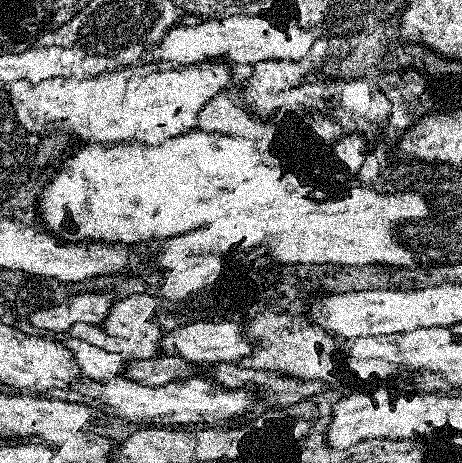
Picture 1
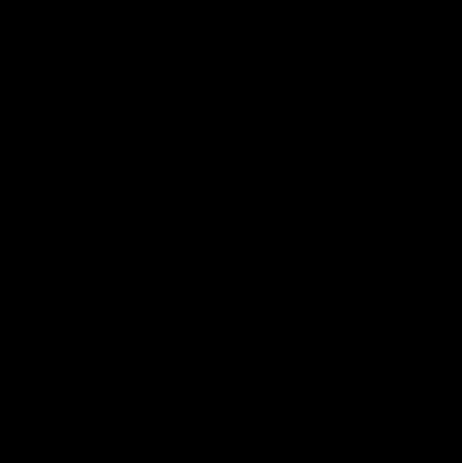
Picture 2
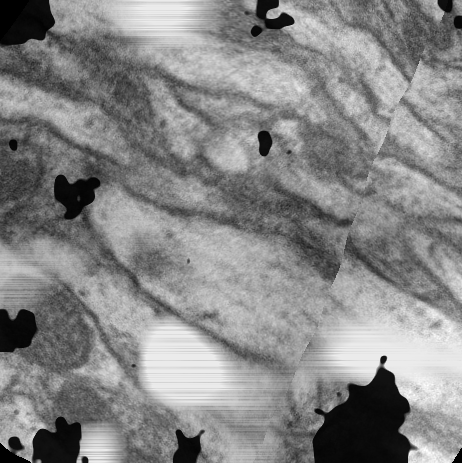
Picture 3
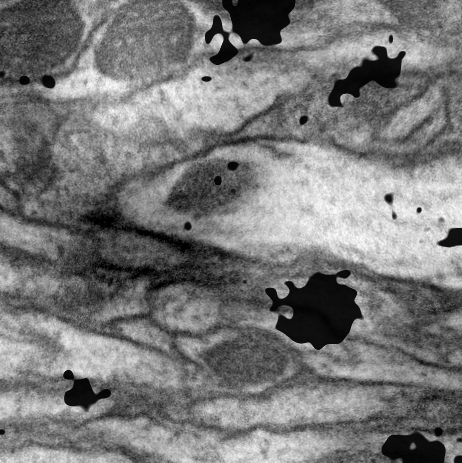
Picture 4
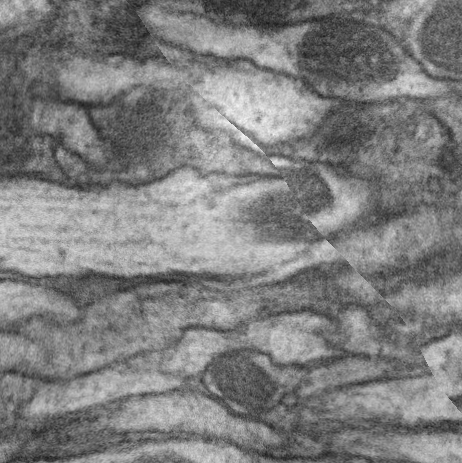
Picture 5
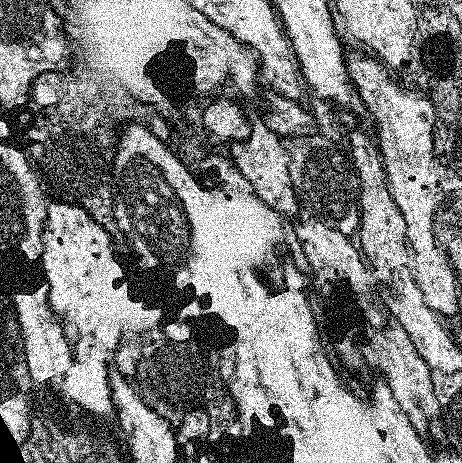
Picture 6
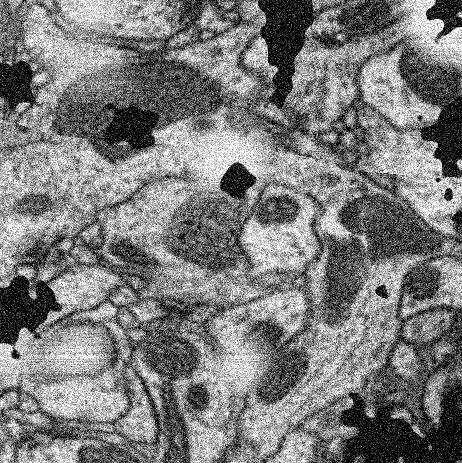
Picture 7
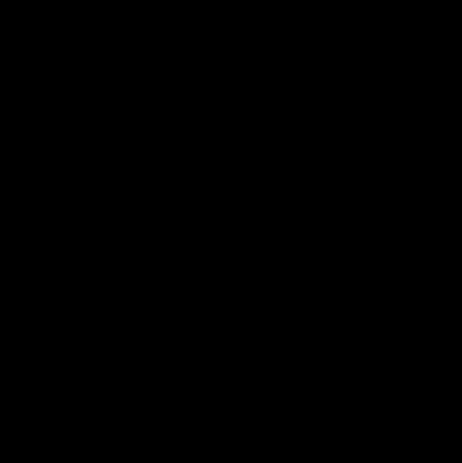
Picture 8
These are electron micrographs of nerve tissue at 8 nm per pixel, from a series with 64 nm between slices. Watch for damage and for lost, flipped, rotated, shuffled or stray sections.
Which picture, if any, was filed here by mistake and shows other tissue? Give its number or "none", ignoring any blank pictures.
7

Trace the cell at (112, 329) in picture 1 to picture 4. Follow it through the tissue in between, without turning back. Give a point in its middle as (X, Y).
(182, 308)

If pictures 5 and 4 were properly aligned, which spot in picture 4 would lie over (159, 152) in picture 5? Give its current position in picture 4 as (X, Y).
(349, 120)

